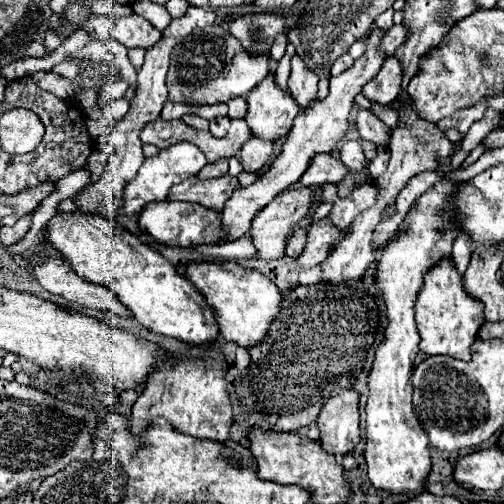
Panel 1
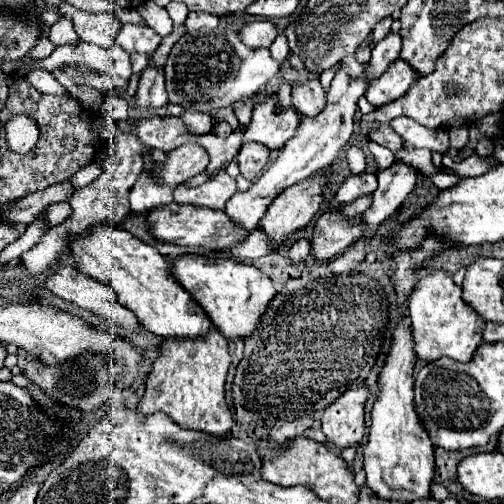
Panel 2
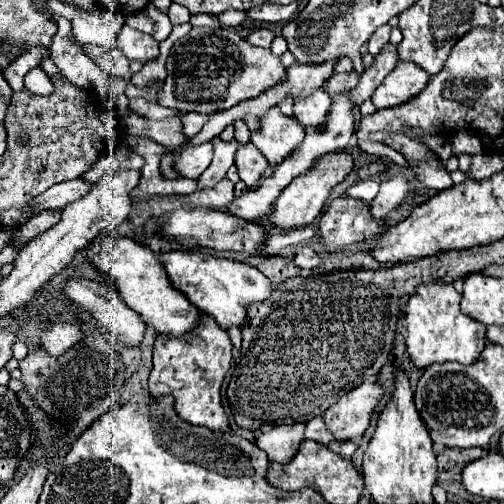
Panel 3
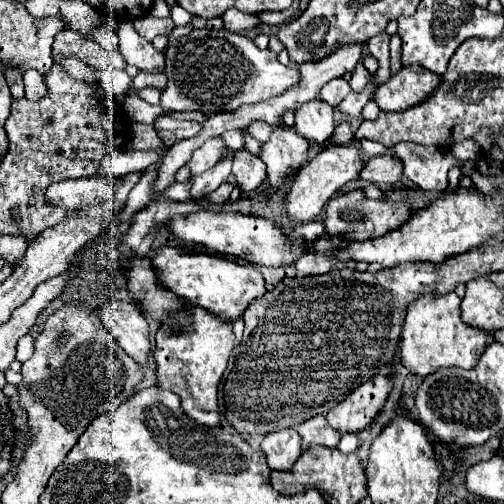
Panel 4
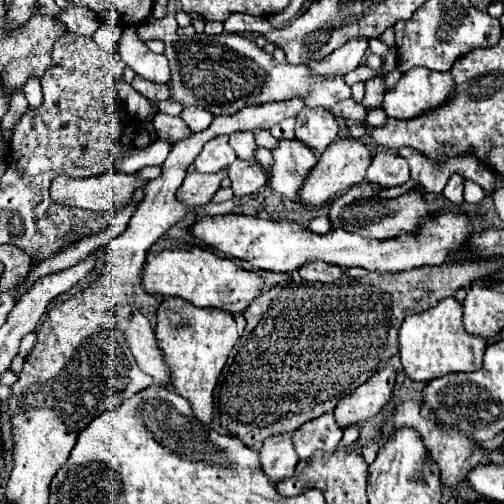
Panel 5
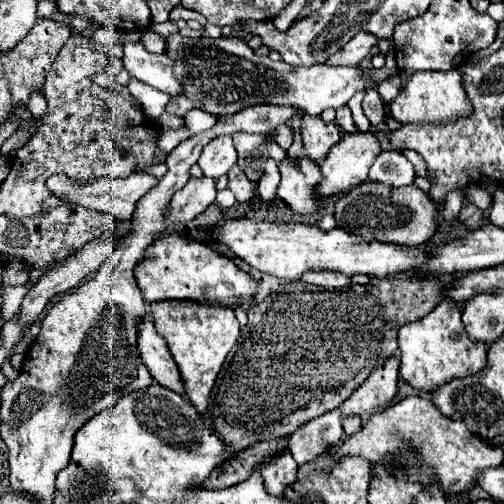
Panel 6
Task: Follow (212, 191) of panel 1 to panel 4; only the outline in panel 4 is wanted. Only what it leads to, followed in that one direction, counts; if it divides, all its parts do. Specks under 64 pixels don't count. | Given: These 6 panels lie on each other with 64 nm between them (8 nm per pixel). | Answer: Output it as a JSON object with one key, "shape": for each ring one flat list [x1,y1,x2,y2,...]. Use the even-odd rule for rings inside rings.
{"shape":[[222,184,218,190,214,190,214,192,212,192,212,196,210,196,208,200,212,200,212,204,216,204,216,206,222,206,222,204,226,204,226,202,228,202,232,188,234,188,232,184]]}

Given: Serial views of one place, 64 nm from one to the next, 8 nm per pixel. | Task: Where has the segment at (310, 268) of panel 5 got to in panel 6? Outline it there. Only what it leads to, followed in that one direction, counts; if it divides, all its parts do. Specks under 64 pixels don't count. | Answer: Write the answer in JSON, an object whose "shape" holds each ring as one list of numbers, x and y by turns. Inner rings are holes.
{"shape":[[306,272,302,276,304,282,308,284,316,284,316,286,322,286,330,292,340,292,340,290,346,290,352,286,352,280,340,272]]}

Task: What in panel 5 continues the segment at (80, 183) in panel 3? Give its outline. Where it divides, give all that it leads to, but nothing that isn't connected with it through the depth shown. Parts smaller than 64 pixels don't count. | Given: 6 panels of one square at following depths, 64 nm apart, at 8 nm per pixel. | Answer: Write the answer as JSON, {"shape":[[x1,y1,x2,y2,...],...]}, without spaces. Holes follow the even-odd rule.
{"shape":[[102,174,94,178,72,178,72,176,56,176,50,184,50,196,54,202,62,206,78,206,86,210,96,212,120,212,132,202,132,196,138,188,146,186,146,180,136,176,124,176,124,174]]}

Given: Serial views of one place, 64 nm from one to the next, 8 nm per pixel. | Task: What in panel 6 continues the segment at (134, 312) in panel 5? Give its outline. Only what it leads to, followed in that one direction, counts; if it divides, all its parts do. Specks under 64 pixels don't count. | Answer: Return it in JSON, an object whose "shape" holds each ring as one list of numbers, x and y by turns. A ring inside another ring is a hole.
{"shape":[[144,320,138,324,138,350,144,364,148,366,148,370,152,372,158,384,162,384,164,388,170,388,176,394,186,396,184,384,180,380,180,370,176,368,176,362,172,360,168,344,156,332,150,320]]}

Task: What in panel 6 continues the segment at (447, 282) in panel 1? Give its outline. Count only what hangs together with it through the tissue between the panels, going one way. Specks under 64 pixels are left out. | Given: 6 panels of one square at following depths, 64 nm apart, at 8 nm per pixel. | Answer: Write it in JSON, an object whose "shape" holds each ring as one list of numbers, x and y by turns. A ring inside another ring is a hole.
{"shape":[[442,300,428,316,400,328,400,378,420,392,434,392,452,378,474,376,486,366,486,346,472,342,452,300]]}

